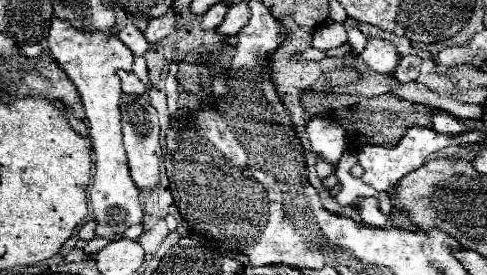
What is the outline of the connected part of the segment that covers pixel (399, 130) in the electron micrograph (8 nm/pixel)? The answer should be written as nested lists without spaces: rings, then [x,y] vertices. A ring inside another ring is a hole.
[[[310,91],[306,93],[306,97],[302,97],[302,101],[306,105],[304,119],[308,121],[312,115],[328,115],[336,119],[346,129],[348,145],[352,151],[358,151],[364,145],[382,145],[388,149],[396,147],[398,141],[406,135],[406,129],[416,126],[431,128],[431,116],[434,115],[434,107],[400,99],[394,93],[364,97],[364,95]]]

